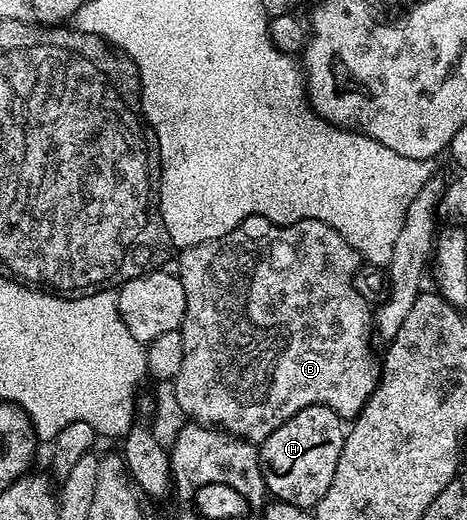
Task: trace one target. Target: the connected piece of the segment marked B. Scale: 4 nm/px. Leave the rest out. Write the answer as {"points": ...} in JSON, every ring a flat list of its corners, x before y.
{"points":[[252,215,241,222,234,230,227,233,222,240,204,242,180,251,181,270,179,277,183,292,187,296,187,308,181,321,183,340,183,364,179,367,177,377,172,380,175,396,179,399,179,408,183,408,186,419,202,426,211,426,234,434,236,438,245,438,248,442,264,442,279,424,291,420,295,412,303,412,308,406,326,406,334,410,343,420,352,420,367,404,371,392,381,379,379,358,373,355,369,347,370,327,373,324,373,310,368,306,365,294,355,290,354,274,359,270,359,255,347,240,332,226,325,226,317,219,303,219,289,225,274,224,263,215]]}

